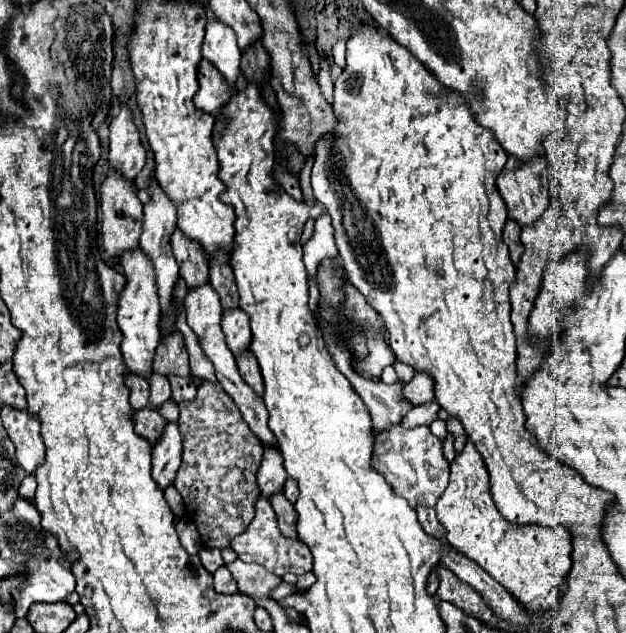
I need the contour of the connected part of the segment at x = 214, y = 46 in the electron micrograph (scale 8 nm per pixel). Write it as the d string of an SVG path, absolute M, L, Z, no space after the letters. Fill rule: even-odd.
M213 20L205 28L203 58L209 60L227 80L227 84L237 92L237 78L241 74L241 52L235 44L235 34L219 20Z

